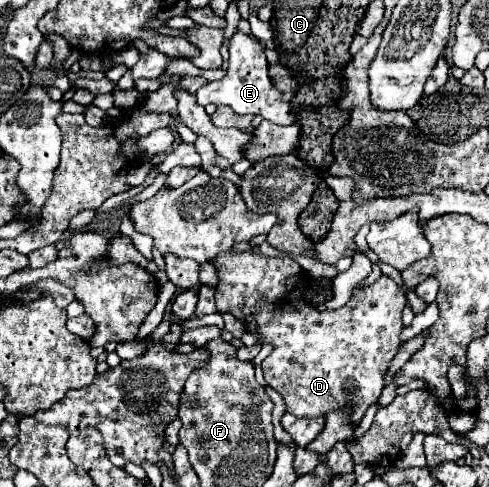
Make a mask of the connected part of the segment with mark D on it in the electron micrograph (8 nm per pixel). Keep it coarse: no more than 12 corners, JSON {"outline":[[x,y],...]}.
{"outline":[[221,252],[217,310],[287,412],[361,422],[399,350],[381,276],[337,310],[287,254]]}

